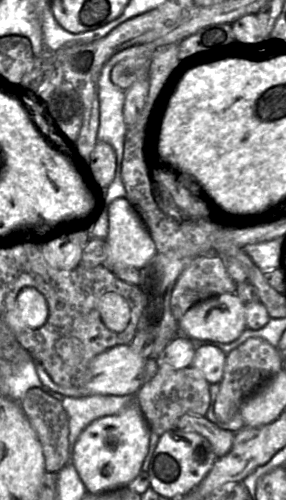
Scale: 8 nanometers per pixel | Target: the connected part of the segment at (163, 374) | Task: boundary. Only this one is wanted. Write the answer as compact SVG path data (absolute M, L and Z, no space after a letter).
M159 365L153 378L144 382L136 394L136 402L145 421L150 430L159 436L177 429L177 423L184 415L205 416L210 406L210 398L210 383L193 366L175 369L169 365Z

